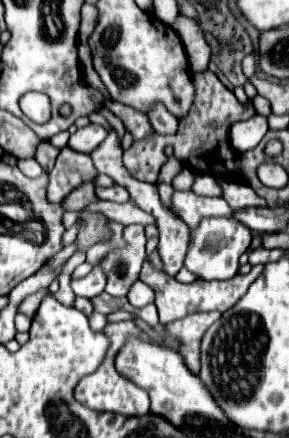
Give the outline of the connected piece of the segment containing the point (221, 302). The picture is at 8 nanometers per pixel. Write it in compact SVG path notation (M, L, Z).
M146 263L142 267L142 281L146 285L150 285L156 293L156 307L158 307L158 315L160 315L160 323L172 323L176 319L182 319L190 313L196 313L196 311L228 311L240 297L244 297L244 293L248 291L248 287L256 281L256 277L264 271L264 265L254 265L252 271L248 275L236 275L228 281L194 281L194 283L180 283L176 281L174 277L162 273L162 271L156 271L152 267L152 263Z

